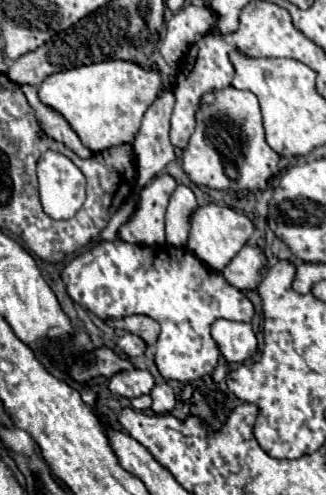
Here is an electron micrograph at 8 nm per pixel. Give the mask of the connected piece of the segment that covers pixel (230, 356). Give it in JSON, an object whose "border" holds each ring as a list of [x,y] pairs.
{"border":[[[217,320],[211,328],[211,334],[227,362],[243,362],[257,354],[257,338],[251,324]]]}

